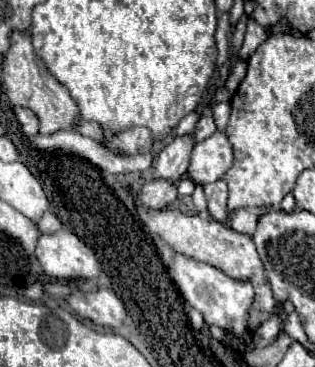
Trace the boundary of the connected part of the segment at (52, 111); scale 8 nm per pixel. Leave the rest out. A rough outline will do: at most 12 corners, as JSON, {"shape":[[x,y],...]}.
{"shape":[[29,31],[3,57],[9,101],[39,117],[41,135],[73,129],[79,109],[49,75]]}

